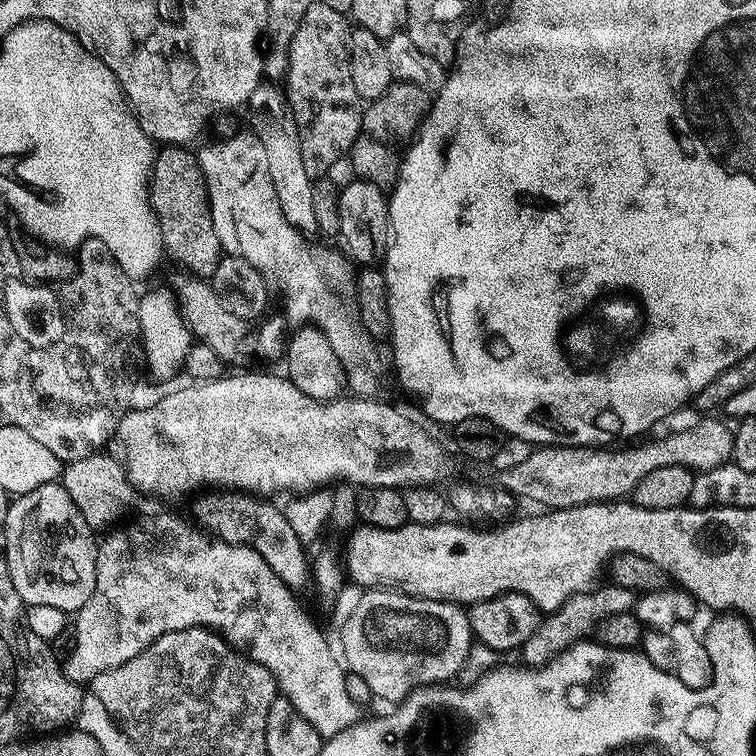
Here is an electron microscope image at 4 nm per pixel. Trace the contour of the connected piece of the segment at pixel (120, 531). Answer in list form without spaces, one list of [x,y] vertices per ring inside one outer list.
[[[144,516],[125,528],[120,527],[113,527],[107,533],[109,536],[99,541],[94,590],[80,611],[75,613],[76,645],[68,661],[65,659],[62,664],[69,678],[91,682],[98,678],[98,674],[114,670],[114,666],[122,666],[122,662],[130,662],[134,654],[142,654],[142,650],[162,638],[162,634],[174,634],[187,628],[206,628],[221,636],[237,652],[270,670],[279,695],[290,701],[294,710],[298,710],[298,714],[318,730],[321,738],[336,736],[361,719],[361,705],[346,694],[345,665],[335,651],[332,653],[328,649],[327,638],[300,605],[296,597],[299,595],[282,582],[274,570],[270,570],[266,558],[262,558],[255,548],[213,538],[195,523],[187,524],[176,516]]]

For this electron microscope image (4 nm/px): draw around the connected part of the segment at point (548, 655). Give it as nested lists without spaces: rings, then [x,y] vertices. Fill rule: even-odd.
[[[607,582],[601,588],[593,587],[591,590],[575,592],[566,598],[553,612],[547,613],[541,619],[540,625],[530,634],[530,638],[522,646],[522,653],[529,665],[539,666],[552,659],[557,652],[563,651],[569,644],[585,639],[588,631],[595,629],[606,616],[613,616],[619,612],[627,612],[635,605],[638,596],[629,588],[622,588],[615,582]]]

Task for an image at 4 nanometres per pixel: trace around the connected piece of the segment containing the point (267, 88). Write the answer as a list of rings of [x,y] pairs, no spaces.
[[[267,80],[257,84],[250,94],[247,102],[248,110],[252,116],[250,118],[250,128],[255,136],[265,147],[267,170],[270,172],[271,180],[274,182],[275,193],[278,194],[279,205],[282,206],[282,212],[286,220],[305,234],[316,232],[316,223],[314,222],[314,210],[311,205],[311,195],[313,194],[313,179],[306,174],[306,168],[302,161],[301,136],[299,121],[295,117],[291,104],[288,101],[285,89],[280,85],[272,84]]]

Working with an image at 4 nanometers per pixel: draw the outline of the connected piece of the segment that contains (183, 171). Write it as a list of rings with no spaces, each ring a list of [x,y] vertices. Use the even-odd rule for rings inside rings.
[[[168,146],[156,157],[152,167],[152,181],[150,184],[150,199],[160,219],[160,229],[164,239],[164,250],[167,259],[177,260],[182,267],[196,278],[210,278],[218,266],[222,249],[218,242],[218,233],[214,231],[212,210],[208,201],[208,186],[204,181],[202,166],[195,151],[187,152],[184,146]]]

